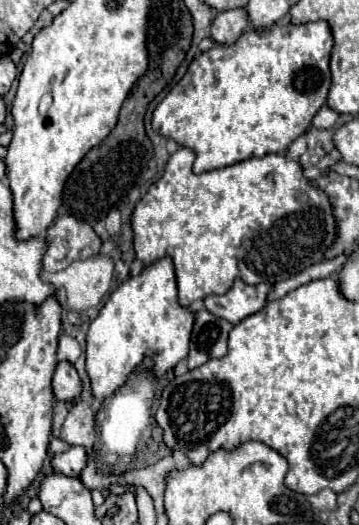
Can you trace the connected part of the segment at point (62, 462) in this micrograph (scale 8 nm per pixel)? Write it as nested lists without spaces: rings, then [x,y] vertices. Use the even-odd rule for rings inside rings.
[[[71,447],[67,453],[55,455],[51,459],[51,465],[57,473],[63,473],[67,477],[79,477],[87,465],[87,451],[85,447]]]

